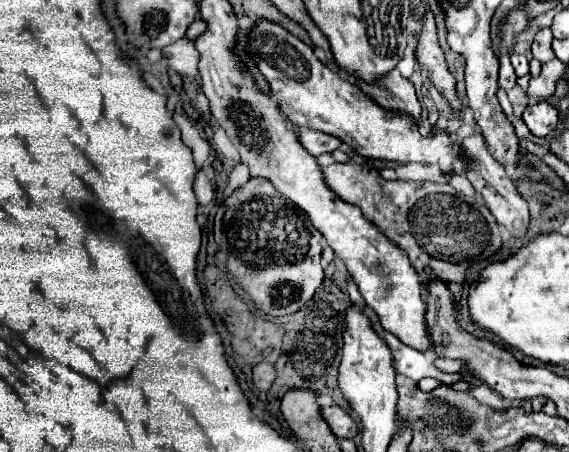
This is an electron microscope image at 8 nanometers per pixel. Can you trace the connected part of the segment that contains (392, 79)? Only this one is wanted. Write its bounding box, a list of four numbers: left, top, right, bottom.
[361,69,421,123]

